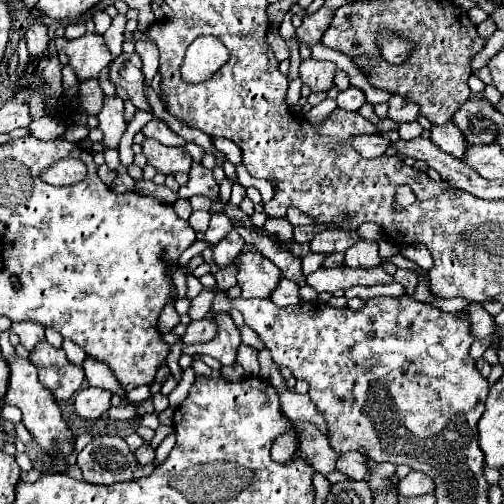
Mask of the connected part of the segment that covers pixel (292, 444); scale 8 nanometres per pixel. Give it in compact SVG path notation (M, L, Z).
M290 421L288 431L274 439L274 445L272 445L270 451L272 451L270 457L276 463L288 463L292 459L292 455L296 453L296 433L294 433L294 427L292 427L292 421Z

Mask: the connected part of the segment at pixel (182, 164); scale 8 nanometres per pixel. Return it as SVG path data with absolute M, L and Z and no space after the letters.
M146 139L142 143L142 151L148 163L164 175L178 173L178 171L182 173L190 171L192 157L188 155L188 151L184 151L184 147L166 147L166 145L156 143L154 139Z

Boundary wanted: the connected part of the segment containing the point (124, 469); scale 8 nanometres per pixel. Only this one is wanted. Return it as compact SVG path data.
M100 435L78 453L78 467L84 481L94 485L112 485L132 481L136 459L118 435Z

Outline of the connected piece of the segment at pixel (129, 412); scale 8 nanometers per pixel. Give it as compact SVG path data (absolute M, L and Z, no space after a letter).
M132 403L120 405L120 407L110 407L110 411L108 411L110 421L128 421L136 415L136 409L138 409L138 405L132 405Z

